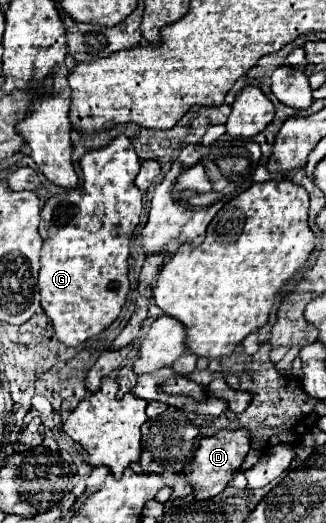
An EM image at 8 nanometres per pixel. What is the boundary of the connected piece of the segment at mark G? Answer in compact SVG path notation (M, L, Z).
M118 135L102 149L88 151L80 159L80 169L84 177L82 185L78 189L64 191L60 195L52 195L40 211L42 217L40 235L44 239L44 245L42 245L38 285L40 285L42 309L48 315L56 331L56 337L68 347L76 347L88 337L98 335L118 319L120 309L126 301L126 293L130 289L130 281L128 281L130 239L142 211L142 193L134 185L134 179L140 171L140 159L126 135Z

